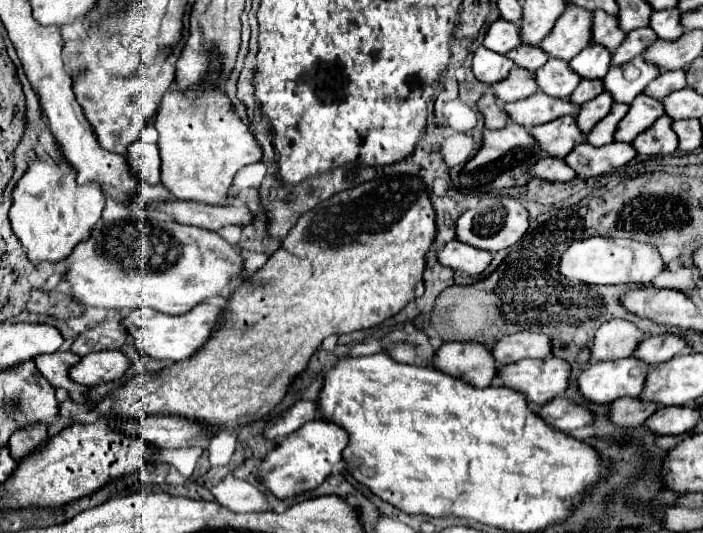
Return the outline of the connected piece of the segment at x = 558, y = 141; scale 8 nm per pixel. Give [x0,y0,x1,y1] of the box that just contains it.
[529,115,585,157]

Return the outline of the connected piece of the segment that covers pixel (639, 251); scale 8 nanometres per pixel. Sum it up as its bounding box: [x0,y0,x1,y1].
[557,237,665,285]

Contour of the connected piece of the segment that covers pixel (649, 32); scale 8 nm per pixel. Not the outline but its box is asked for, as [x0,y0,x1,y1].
[611,27,657,67]

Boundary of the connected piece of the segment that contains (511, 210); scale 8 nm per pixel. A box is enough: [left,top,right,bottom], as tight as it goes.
[455,195,529,253]

